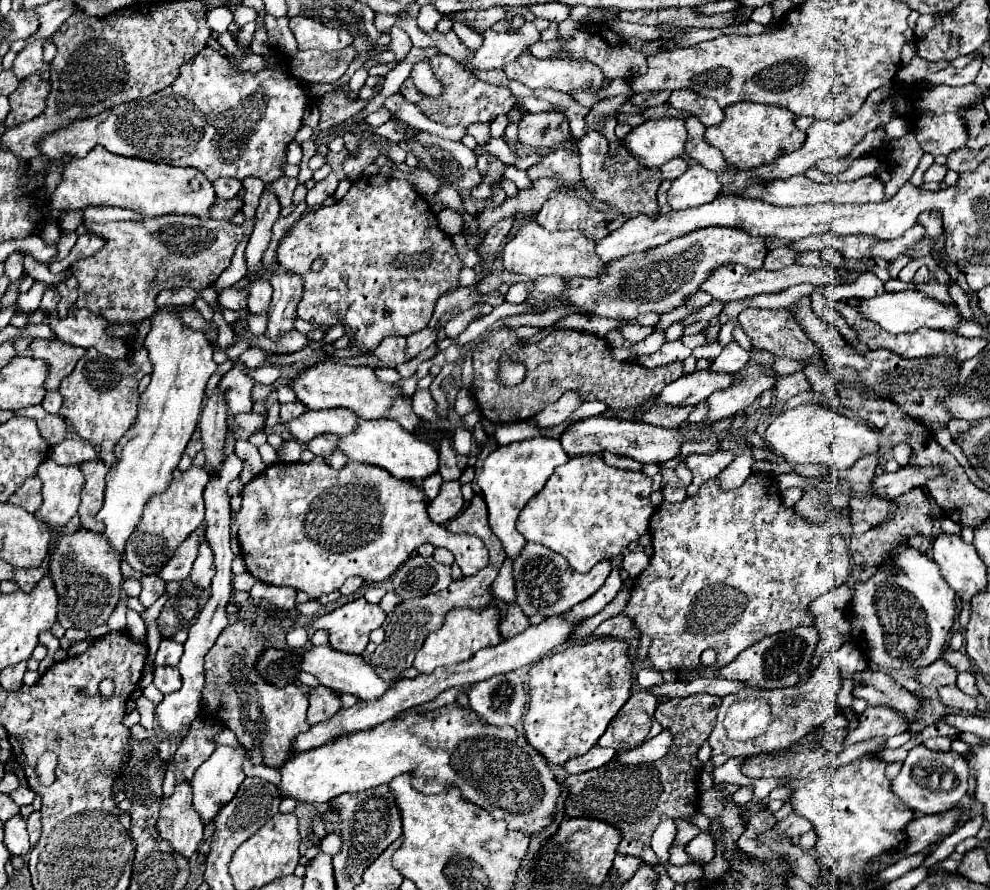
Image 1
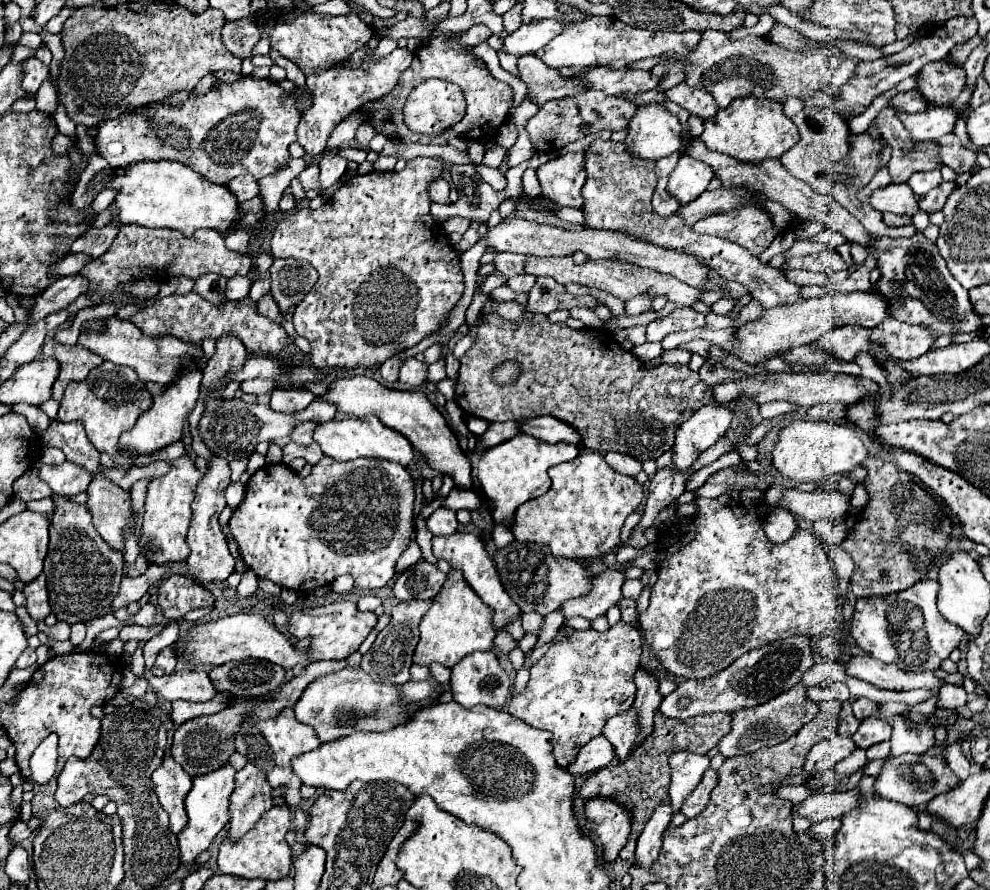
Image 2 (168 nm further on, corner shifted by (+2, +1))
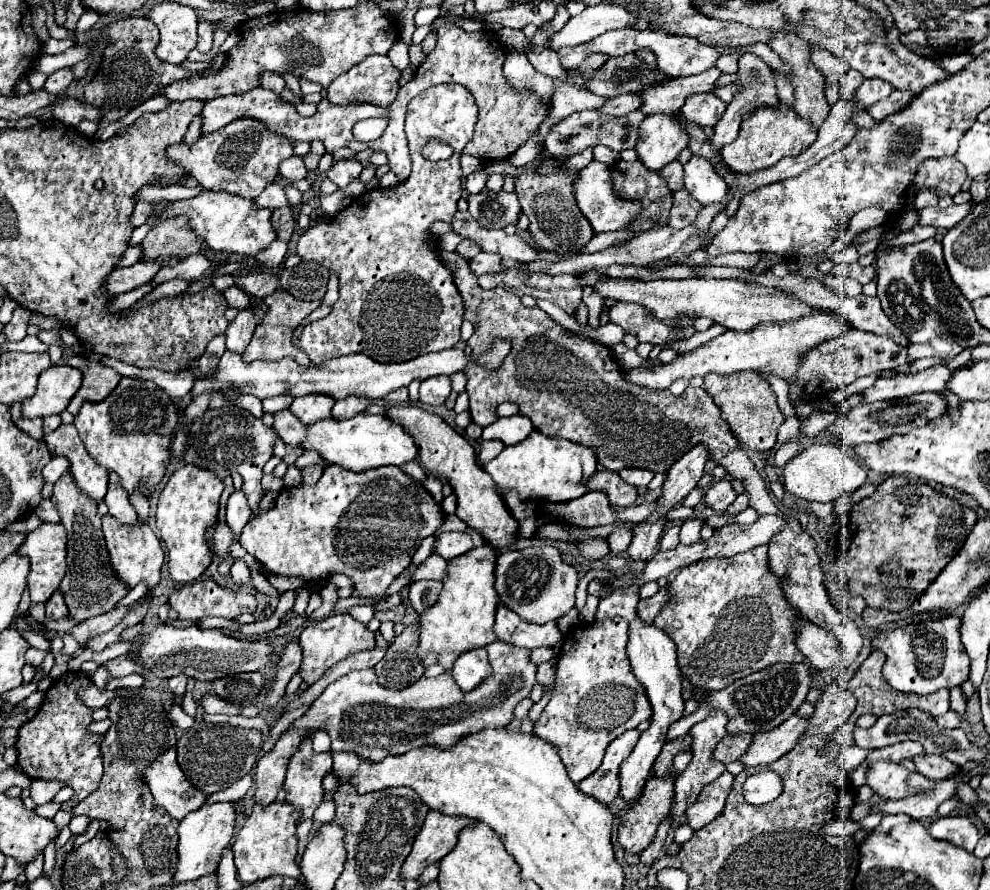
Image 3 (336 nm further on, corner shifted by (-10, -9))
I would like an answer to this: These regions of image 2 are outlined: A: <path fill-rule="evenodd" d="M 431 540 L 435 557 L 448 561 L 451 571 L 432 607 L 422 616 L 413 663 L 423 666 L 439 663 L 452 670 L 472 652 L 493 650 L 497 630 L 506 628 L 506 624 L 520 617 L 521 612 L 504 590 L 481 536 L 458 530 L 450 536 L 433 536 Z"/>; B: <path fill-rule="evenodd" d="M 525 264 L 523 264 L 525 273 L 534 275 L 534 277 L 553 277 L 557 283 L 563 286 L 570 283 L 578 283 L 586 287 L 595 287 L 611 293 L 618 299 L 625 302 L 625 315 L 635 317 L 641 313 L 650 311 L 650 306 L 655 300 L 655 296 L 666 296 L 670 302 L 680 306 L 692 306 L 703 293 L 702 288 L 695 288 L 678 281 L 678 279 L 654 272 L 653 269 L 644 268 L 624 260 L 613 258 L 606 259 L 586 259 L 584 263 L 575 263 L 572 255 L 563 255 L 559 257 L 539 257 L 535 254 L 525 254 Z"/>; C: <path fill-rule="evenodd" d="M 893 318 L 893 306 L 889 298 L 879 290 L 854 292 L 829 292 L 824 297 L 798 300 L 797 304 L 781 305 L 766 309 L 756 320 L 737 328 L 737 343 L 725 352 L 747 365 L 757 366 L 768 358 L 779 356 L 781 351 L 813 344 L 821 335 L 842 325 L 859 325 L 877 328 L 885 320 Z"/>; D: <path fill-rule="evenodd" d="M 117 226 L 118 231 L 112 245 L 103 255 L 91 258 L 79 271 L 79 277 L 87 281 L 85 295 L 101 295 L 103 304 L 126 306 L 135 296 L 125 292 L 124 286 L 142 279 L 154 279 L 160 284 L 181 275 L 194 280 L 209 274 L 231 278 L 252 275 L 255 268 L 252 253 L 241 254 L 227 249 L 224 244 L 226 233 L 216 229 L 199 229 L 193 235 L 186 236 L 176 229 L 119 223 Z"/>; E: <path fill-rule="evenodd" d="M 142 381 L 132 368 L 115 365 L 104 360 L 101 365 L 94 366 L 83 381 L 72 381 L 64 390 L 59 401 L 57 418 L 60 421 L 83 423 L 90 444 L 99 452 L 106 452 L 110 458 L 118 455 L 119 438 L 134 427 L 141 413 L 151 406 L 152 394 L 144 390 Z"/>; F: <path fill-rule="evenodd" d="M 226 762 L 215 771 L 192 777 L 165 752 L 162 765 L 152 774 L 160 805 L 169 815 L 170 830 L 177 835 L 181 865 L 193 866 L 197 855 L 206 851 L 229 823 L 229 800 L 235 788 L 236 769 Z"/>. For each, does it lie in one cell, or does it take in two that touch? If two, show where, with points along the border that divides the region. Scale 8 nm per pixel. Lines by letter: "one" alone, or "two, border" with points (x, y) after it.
A: two, border (451, 569), (453, 568), (491, 608), (493, 611), (492, 623), (496, 630)
B: two, border (654, 296), (645, 291), (630, 297), (625, 302)
C: one
D: one
E: one
F: two, border (192, 777), (191, 786), (184, 798), (187, 822), (177, 835)

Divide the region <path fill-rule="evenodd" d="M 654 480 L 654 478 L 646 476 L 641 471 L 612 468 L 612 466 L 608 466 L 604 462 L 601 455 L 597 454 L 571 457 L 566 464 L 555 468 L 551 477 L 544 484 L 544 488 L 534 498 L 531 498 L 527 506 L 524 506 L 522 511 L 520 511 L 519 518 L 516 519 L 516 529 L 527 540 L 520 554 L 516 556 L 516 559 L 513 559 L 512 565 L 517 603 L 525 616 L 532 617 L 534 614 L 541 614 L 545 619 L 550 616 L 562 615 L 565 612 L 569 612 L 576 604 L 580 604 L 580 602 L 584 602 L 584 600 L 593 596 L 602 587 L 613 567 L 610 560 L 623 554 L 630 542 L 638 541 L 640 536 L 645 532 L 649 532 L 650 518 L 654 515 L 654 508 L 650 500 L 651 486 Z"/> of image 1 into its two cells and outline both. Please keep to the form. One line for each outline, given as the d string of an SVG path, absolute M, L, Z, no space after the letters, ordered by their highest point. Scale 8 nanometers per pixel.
M601 455L571 457L566 464L555 468L544 488L520 511L516 529L528 542L560 554L574 570L589 572L598 562L620 556L630 542L638 541L640 536L649 532L650 518L654 515L650 500L654 480L641 471L612 468Z
M526 542L516 559L513 559L513 580L518 606L527 617L541 614L543 618L562 615L573 606L584 602L602 587L613 565L602 561L586 573L580 573L569 566L560 554L540 544Z

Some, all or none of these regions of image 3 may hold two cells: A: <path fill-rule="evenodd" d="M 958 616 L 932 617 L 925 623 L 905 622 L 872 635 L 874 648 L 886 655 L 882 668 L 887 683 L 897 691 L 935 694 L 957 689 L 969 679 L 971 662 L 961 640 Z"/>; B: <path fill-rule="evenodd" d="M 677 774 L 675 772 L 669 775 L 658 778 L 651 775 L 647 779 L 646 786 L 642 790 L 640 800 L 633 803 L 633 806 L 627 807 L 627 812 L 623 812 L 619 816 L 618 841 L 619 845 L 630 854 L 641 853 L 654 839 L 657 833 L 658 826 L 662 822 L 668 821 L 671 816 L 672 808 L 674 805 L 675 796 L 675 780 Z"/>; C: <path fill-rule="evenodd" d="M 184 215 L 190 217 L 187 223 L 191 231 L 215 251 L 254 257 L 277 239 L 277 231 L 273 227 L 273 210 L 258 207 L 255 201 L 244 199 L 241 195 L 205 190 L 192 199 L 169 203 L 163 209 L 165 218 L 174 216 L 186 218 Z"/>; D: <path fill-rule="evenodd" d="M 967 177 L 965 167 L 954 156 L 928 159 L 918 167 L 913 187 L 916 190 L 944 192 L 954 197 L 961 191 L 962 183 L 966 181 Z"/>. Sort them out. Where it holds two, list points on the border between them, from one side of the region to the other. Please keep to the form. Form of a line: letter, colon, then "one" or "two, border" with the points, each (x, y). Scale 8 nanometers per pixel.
A: one
B: one
C: one
D: one

